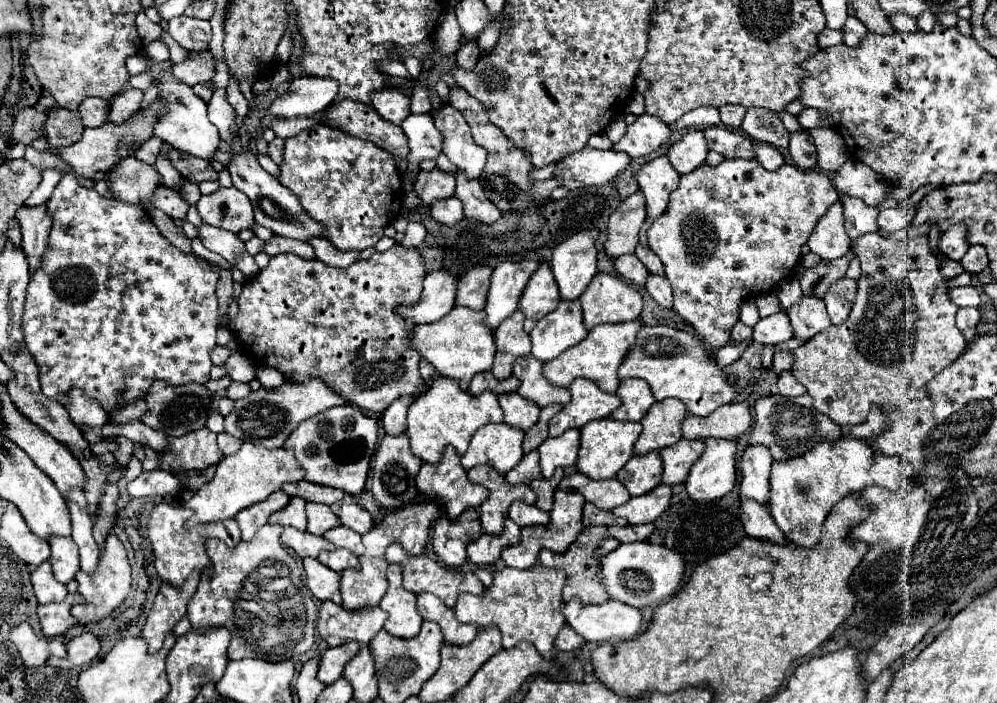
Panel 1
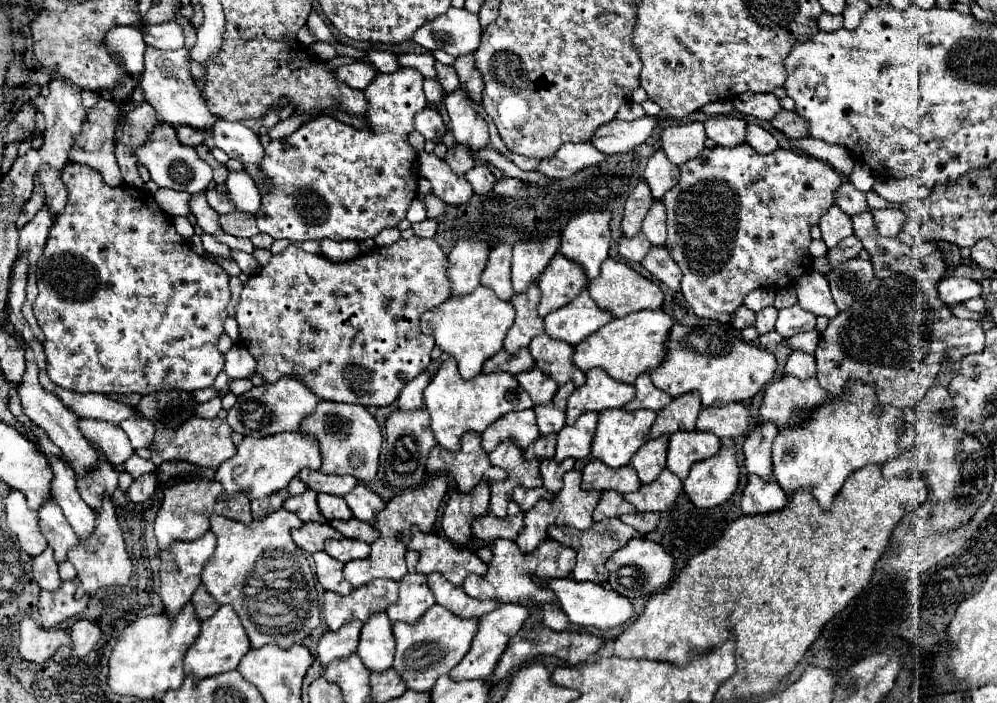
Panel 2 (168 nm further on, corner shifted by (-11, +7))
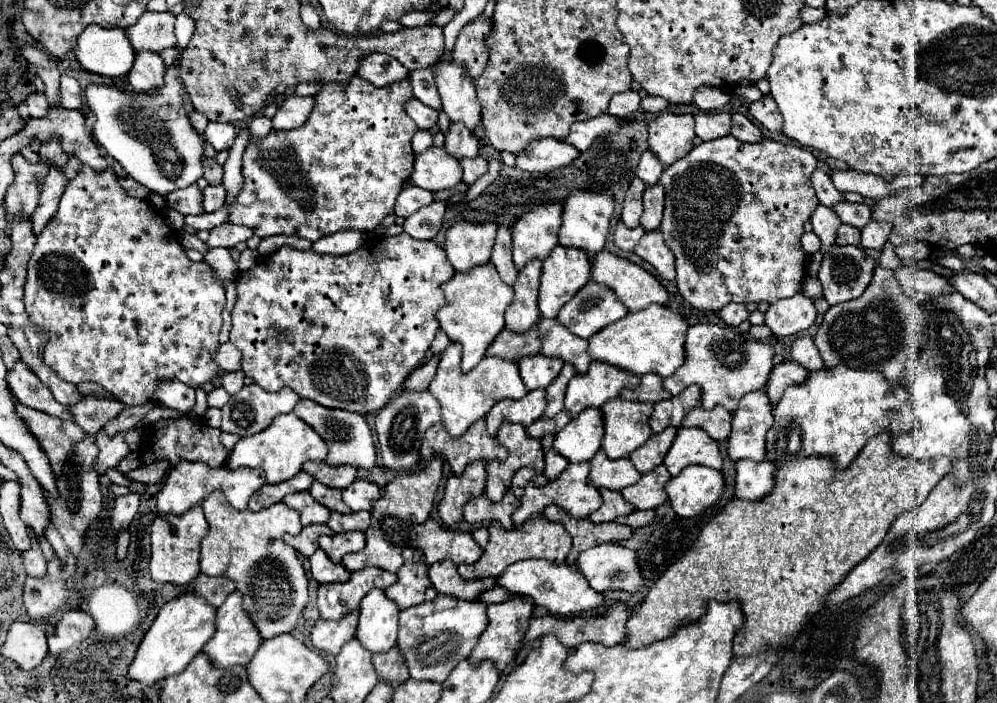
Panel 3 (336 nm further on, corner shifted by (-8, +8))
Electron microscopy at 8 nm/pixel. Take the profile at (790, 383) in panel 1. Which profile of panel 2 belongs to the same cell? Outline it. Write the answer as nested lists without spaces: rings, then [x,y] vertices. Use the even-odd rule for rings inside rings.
[[[794,350],[786,362],[784,372],[790,376],[796,376],[796,378],[802,378],[802,380],[812,378],[812,376],[816,376],[816,360],[812,354]]]

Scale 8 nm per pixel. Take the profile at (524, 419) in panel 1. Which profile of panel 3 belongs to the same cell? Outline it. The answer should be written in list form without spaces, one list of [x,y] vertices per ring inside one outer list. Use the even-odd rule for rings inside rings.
[[[533,355],[533,359],[521,359],[519,363],[521,379],[529,391],[547,389],[559,375],[561,367],[561,359],[545,359],[543,355]]]

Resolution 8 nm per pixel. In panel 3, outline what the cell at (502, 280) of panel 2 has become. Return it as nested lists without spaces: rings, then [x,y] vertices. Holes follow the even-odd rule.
[[[509,227],[497,229],[497,239],[491,253],[491,265],[495,265],[497,273],[507,285],[515,283],[517,269],[513,267],[513,261],[511,261],[511,229]]]

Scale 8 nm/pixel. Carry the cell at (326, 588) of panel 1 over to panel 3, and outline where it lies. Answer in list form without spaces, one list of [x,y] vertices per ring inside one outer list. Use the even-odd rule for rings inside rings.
[[[317,549],[309,557],[309,561],[311,561],[311,573],[317,583],[347,583],[347,579],[351,577],[351,573],[345,571],[343,565],[333,563],[321,549]]]

